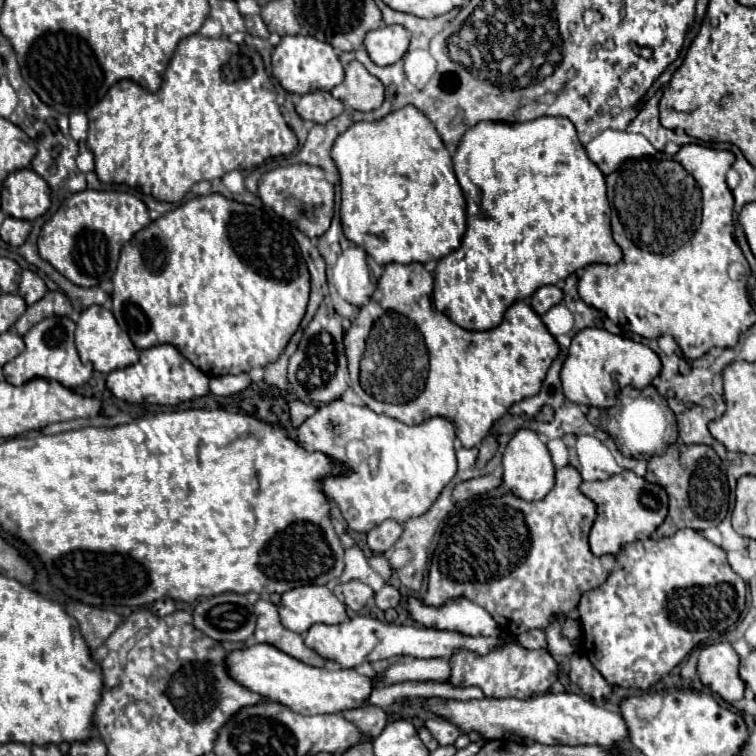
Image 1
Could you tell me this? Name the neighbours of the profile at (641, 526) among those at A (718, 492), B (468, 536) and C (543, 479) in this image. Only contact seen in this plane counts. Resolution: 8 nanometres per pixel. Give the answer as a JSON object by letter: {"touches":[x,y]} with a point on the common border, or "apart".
{"A":{"touches":[667,500]},"B":{"touches":[592,523]},"C":"apart"}

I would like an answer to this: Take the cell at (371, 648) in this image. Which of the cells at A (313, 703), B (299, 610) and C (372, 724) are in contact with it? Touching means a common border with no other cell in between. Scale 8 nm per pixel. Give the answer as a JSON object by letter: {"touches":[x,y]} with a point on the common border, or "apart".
{"A":{"touches":[341,666]},"B":{"touches":[326,624]},"C":"apart"}

